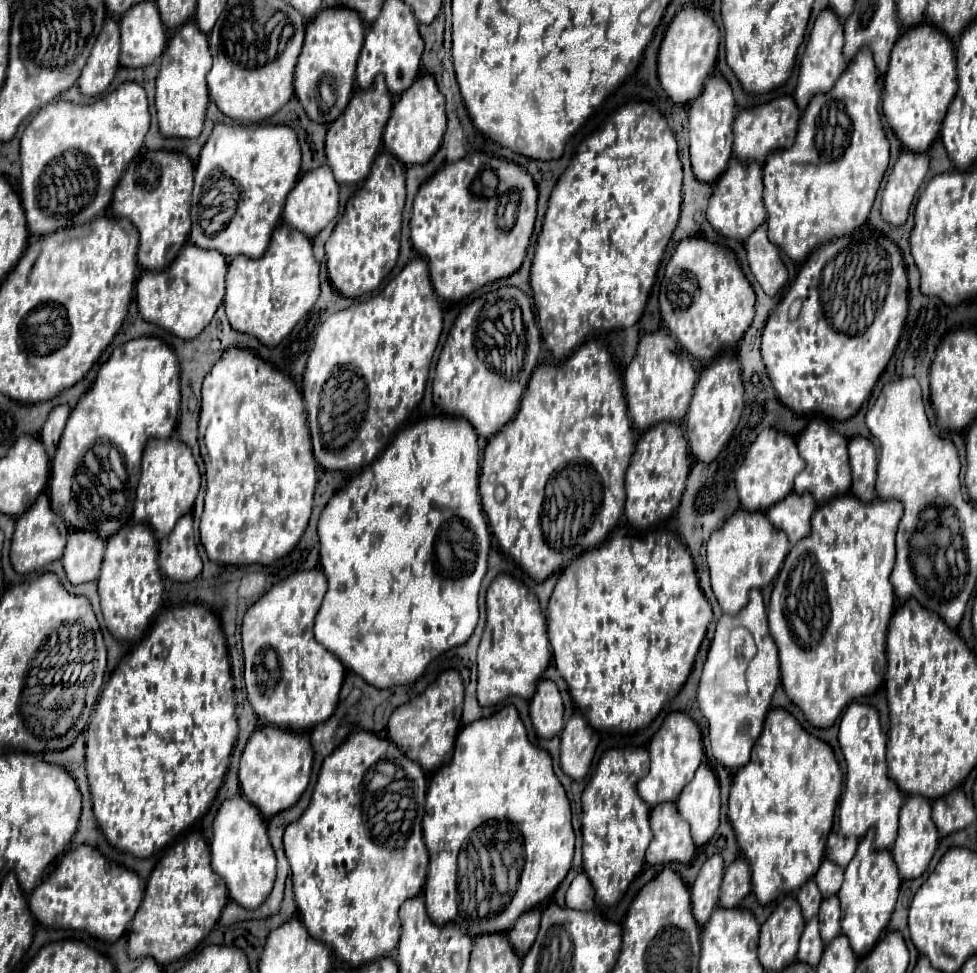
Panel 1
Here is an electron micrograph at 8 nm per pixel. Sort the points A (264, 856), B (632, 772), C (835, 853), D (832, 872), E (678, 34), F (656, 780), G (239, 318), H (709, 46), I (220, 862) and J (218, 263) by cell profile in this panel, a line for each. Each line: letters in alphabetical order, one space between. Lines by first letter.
A I
B
C
D
E H
F
G
J

